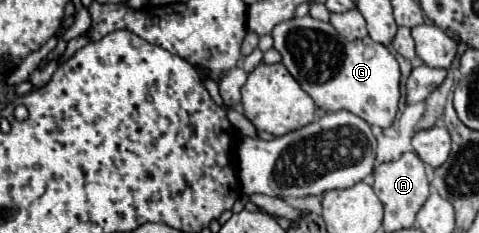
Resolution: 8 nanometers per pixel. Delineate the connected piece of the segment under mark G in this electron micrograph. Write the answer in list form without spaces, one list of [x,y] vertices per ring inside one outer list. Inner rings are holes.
[[[312,16],[292,18],[282,24],[276,24],[276,28],[272,30],[272,38],[274,38],[274,48],[282,54],[282,64],[302,86],[302,90],[312,96],[318,108],[326,112],[348,110],[364,118],[370,126],[380,126],[380,128],[388,128],[394,122],[394,116],[398,112],[398,100],[400,100],[400,68],[396,58],[390,54],[386,46],[372,42],[370,36],[350,42],[342,38],[332,28],[332,24],[314,20]]]

